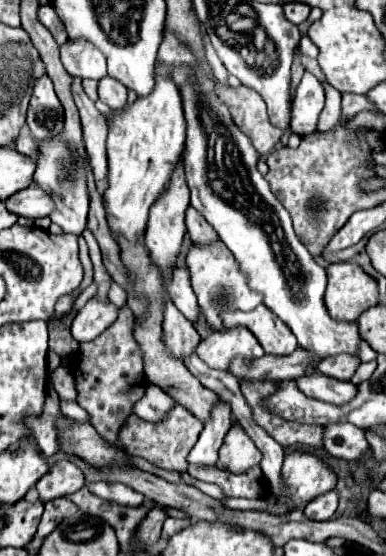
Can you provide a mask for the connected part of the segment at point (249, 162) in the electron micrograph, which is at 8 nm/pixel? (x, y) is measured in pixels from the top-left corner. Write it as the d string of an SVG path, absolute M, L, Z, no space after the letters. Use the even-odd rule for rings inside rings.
M168 30L164 32L164 40L158 50L158 60L172 66L172 78L178 84L184 100L184 116L186 116L186 148L184 148L184 168L186 168L186 182L192 192L190 204L212 224L220 240L234 252L240 268L250 276L250 288L264 294L264 304L280 316L280 320L292 330L292 334L298 338L298 346L314 352L320 358L336 356L336 354L352 354L358 356L360 348L360 334L356 322L338 322L332 320L326 306L324 306L324 290L326 290L326 270L316 264L314 256L302 246L302 242L296 238L294 228L290 224L290 214L276 196L272 196L270 186L266 184L264 176L256 170L258 152L254 152L254 146L250 144L248 136L238 132L234 128L234 122L230 120L228 108L218 100L218 94L214 92L214 82L208 76L202 76L202 68L190 48L184 48L184 44L174 38Z

